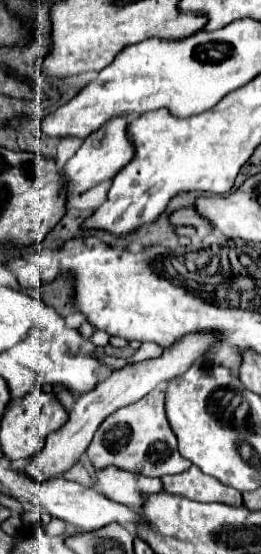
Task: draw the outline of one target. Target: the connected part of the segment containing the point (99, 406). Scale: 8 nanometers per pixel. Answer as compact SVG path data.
M205 331L203 333L195 333L195 335L187 335L187 337L183 337L183 341L177 341L171 349L165 349L159 359L127 365L127 367L123 367L119 371L113 371L91 393L85 393L83 397L79 397L75 401L73 411L69 415L69 421L59 431L55 431L55 433L51 433L47 437L47 443L45 443L43 451L39 455L35 455L27 467L21 467L19 473L31 477L35 483L43 483L43 481L61 477L85 453L85 449L89 447L89 443L91 443L91 439L93 439L93 435L95 435L95 431L99 427L99 423L103 423L119 407L131 405L131 403L139 401L149 391L159 387L163 381L169 381L169 379L175 379L175 377L183 375L191 365L201 361L201 357L209 351L209 345L214 345L220 338L221 336L216 331Z

